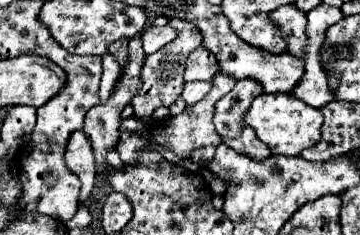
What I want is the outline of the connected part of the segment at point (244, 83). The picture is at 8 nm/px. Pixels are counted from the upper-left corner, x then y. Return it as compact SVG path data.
M240 80L226 96L216 102L214 112L214 126L224 144L252 158L254 162L266 160L270 156L270 148L256 138L250 126L244 124L244 112L260 92L262 86L256 80Z

